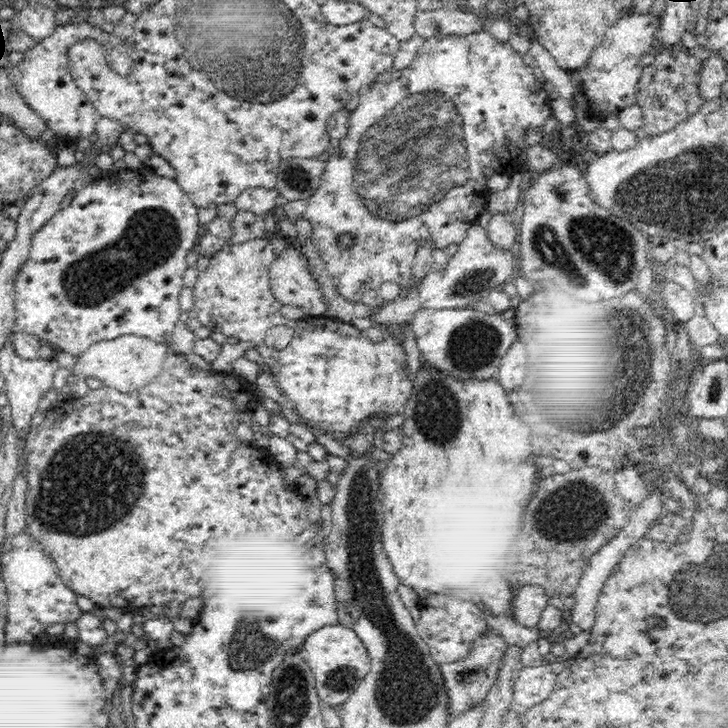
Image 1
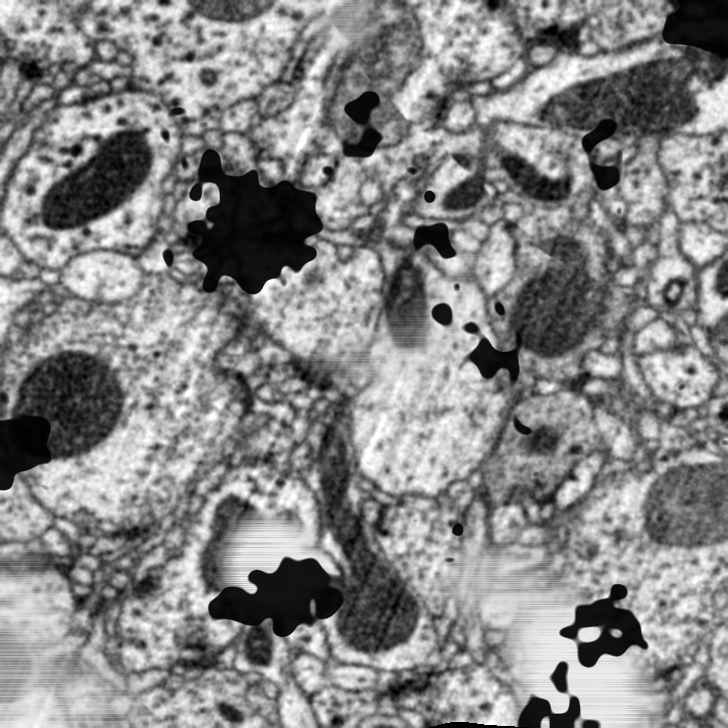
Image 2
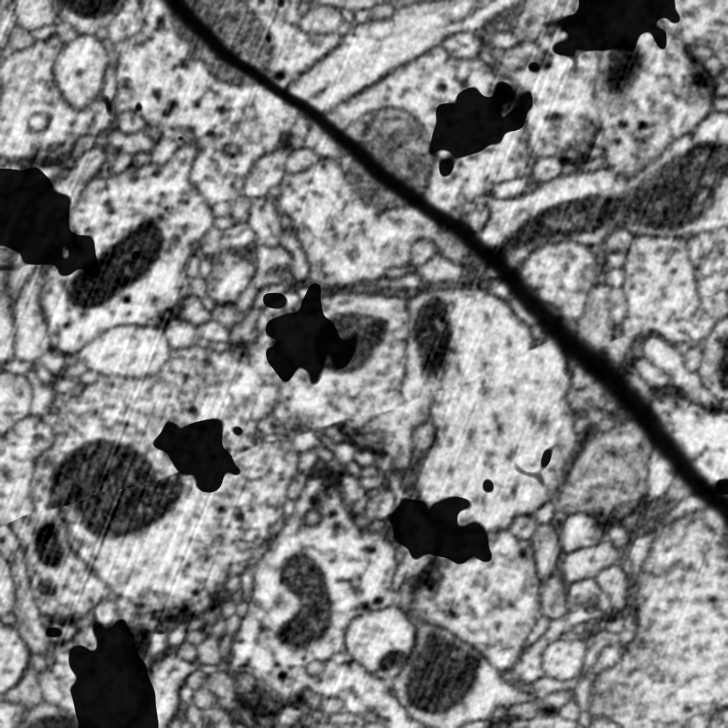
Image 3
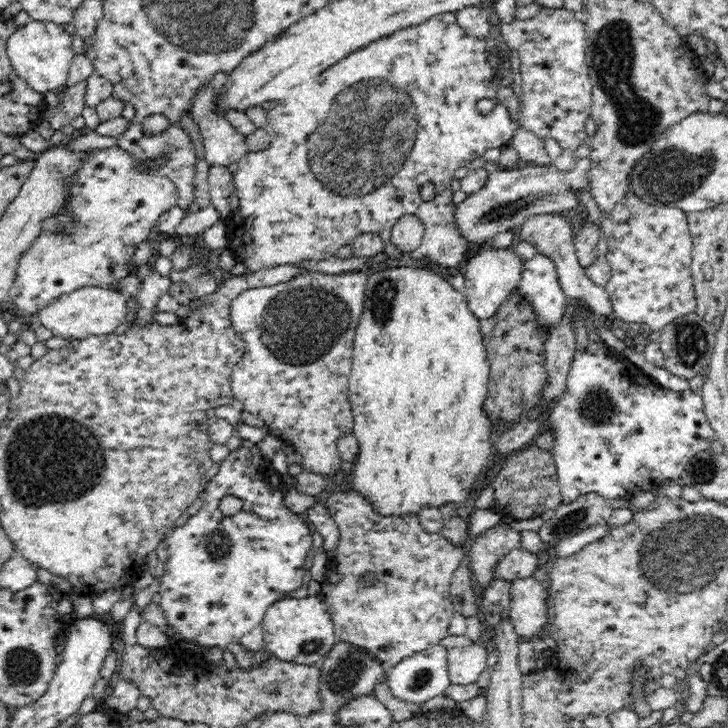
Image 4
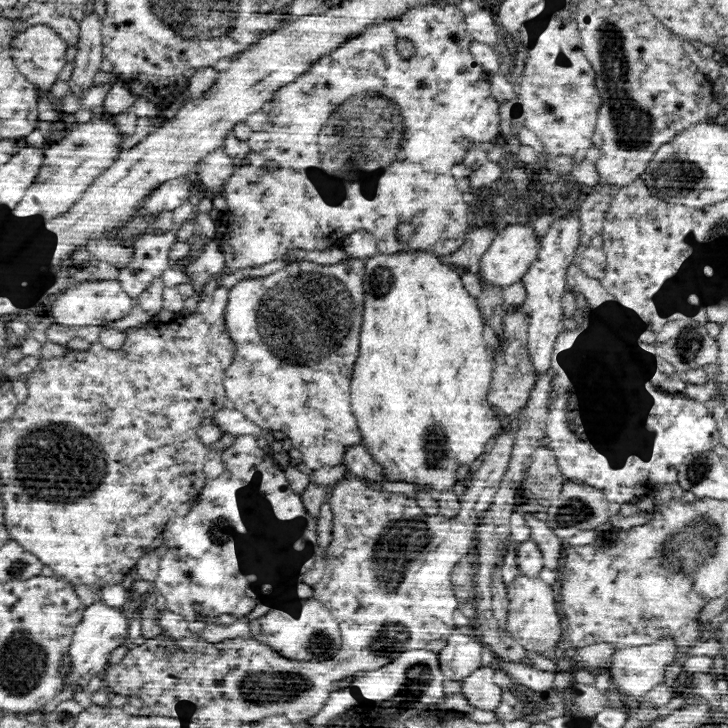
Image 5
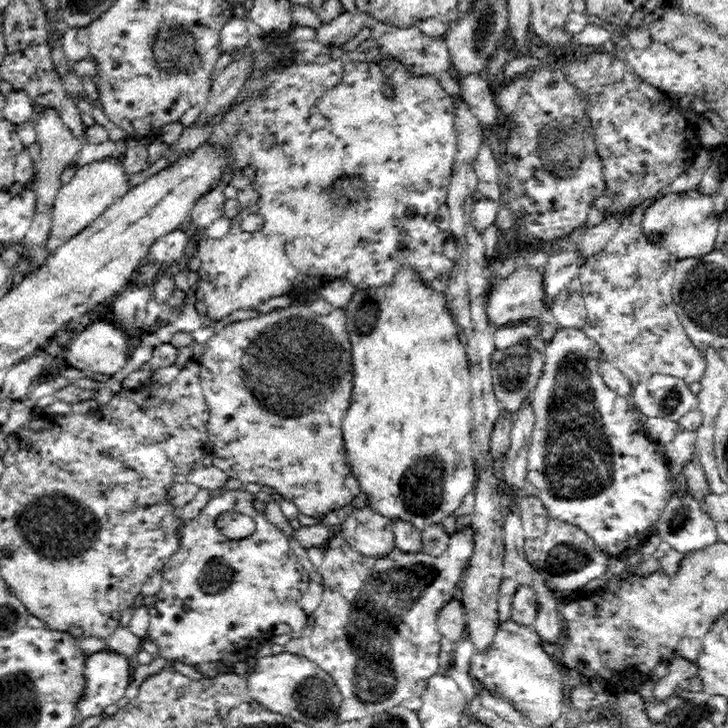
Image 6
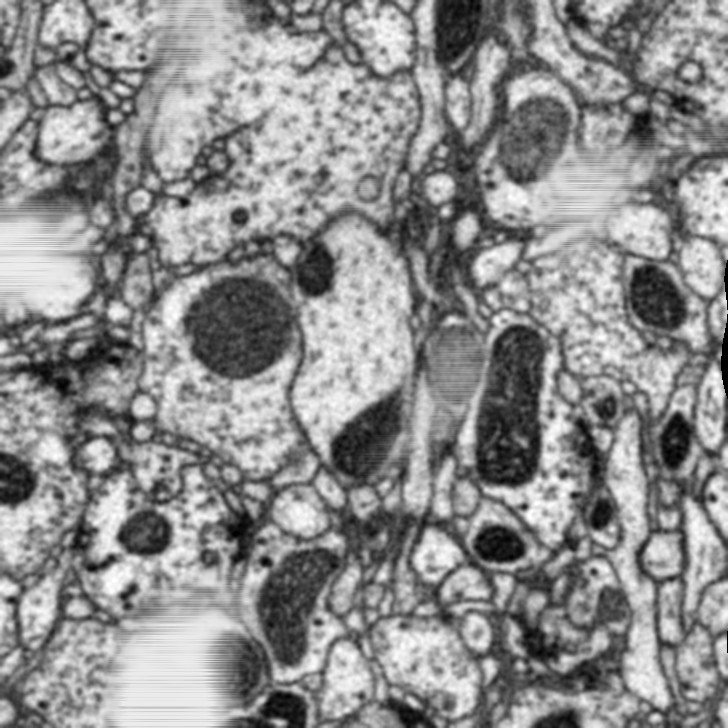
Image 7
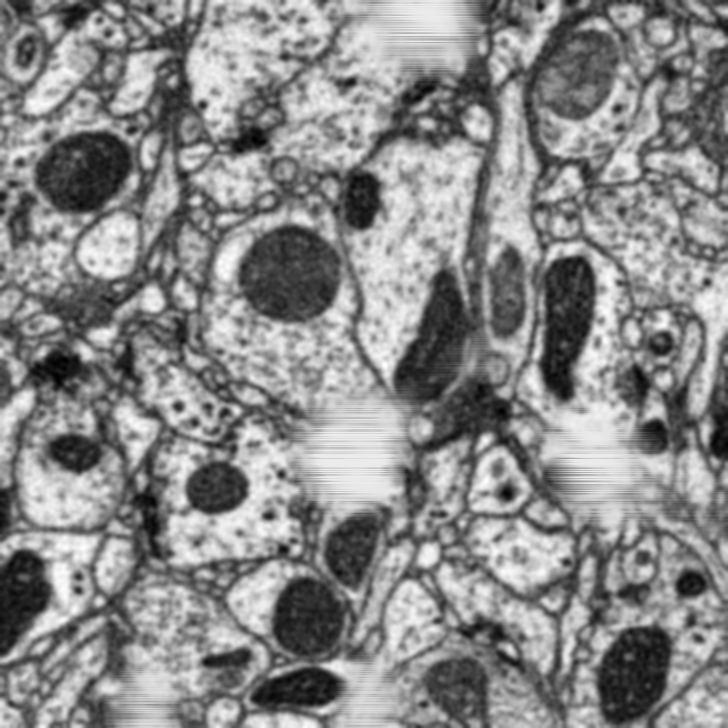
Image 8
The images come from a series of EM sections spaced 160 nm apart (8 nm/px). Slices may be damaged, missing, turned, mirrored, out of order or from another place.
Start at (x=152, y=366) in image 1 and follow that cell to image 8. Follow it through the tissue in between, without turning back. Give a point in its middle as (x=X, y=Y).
(x=111, y=251)

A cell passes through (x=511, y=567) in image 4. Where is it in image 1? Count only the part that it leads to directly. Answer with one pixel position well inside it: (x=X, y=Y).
(x=528, y=602)

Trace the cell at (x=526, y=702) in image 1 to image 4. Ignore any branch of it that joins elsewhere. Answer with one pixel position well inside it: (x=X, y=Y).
(x=466, y=665)

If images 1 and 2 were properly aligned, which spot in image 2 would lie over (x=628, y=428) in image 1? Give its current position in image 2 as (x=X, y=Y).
(x=601, y=354)

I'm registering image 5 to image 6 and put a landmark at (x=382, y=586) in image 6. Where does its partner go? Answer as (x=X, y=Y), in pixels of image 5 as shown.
(x=394, y=531)

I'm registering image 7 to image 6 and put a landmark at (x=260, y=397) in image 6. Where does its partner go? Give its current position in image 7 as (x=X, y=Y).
(x=203, y=361)

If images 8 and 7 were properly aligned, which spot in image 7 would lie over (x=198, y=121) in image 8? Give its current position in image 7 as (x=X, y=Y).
(x=155, y=163)

